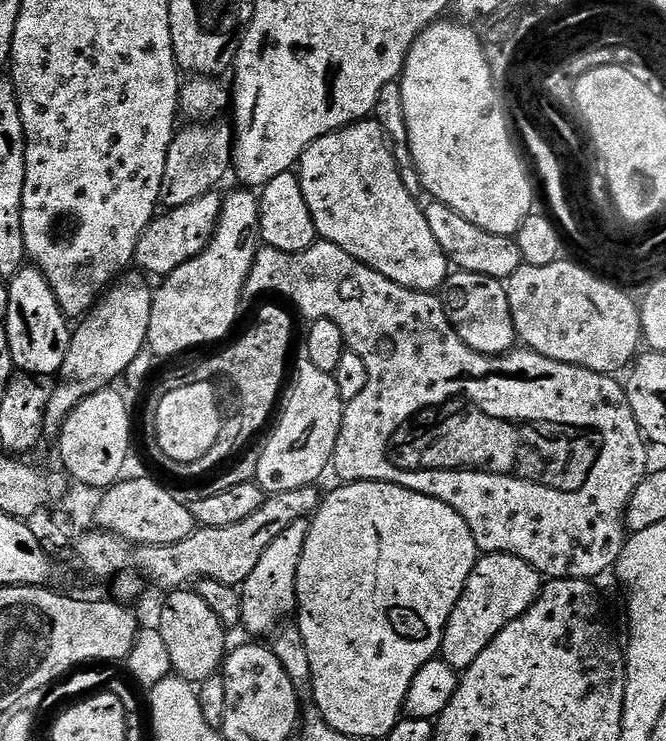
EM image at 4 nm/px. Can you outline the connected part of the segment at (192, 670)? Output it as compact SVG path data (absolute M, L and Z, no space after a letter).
M176 590L169 596L172 597L165 602L160 612L158 627L162 642L166 642L166 650L170 650L173 673L189 682L206 681L221 671L226 659L226 629L196 591Z

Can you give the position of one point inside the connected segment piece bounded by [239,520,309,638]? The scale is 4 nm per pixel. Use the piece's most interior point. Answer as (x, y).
(269, 595)

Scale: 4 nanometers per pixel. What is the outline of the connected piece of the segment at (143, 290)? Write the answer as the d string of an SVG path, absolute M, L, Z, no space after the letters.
M119 284L105 291L91 313L77 323L80 325L75 325L70 350L66 350L66 362L62 362L58 373L60 385L51 389L48 398L44 418L45 433L59 433L67 416L87 396L93 396L95 392L105 391L109 386L115 385L112 383L123 377L130 362L134 362L134 358L145 351L153 289L144 284Z

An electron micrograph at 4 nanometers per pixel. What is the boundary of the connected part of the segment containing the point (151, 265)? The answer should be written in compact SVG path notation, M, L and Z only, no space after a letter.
M219 191L207 192L202 198L178 206L157 215L146 226L142 238L136 247L135 263L141 264L155 278L168 276L178 266L190 262L195 256L201 256L212 241L216 223L220 220L222 196Z

